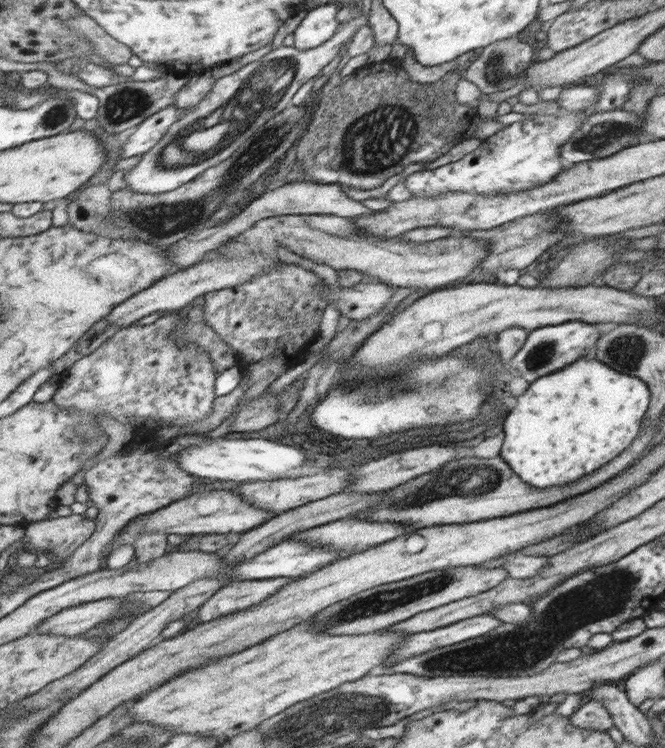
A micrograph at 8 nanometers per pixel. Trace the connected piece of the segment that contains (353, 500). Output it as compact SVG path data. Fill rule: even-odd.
M380 490L380 492L338 492L326 496L325 498L308 502L307 504L298 506L284 513L275 515L269 519L265 524L252 528L247 532L241 534L241 538L230 548L229 551L224 551L224 562L230 566L237 566L244 560L251 560L258 554L281 544L288 538L292 538L296 532L303 532L315 526L321 526L334 520L343 519L350 514L357 511L364 511L364 508L375 507L381 499L384 499L387 492Z

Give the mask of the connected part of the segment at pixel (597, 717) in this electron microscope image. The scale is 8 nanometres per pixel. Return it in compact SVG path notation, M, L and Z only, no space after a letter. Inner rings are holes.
M584 699L571 715L568 716L570 723L577 728L592 731L606 731L613 728L614 722L608 710L601 701Z

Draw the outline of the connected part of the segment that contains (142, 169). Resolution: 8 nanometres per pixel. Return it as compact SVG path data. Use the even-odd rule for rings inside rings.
M368 14L343 23L343 27L315 48L297 50L293 46L273 49L258 61L247 63L238 71L218 79L213 90L179 119L155 148L141 156L134 168L125 173L130 190L145 194L159 194L177 190L195 180L203 172L225 162L241 149L243 143L271 118L291 105L294 92L306 80L317 76L341 48L360 29L368 24Z

